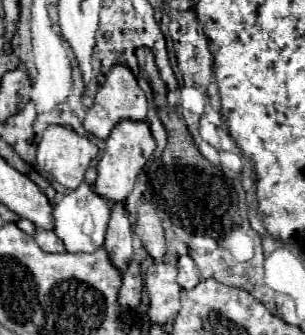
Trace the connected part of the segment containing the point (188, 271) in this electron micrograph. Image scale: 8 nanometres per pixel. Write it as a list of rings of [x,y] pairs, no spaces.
[[[181,256],[177,262],[179,268],[179,286],[181,288],[195,288],[201,282],[201,272],[197,268],[197,264],[191,260],[191,256]]]

